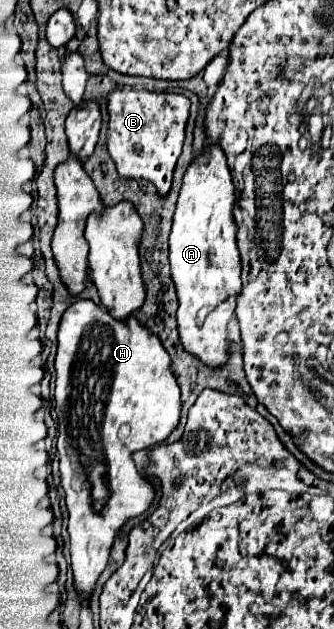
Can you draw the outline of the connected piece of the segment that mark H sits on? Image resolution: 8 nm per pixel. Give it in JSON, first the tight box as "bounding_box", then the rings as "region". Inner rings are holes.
{"bounding_box":[55,299,181,601],"region":[[[89,299],[75,301],[63,315],[59,325],[59,349],[55,357],[57,371],[57,387],[55,401],[59,413],[59,437],[57,437],[57,453],[61,459],[61,485],[67,495],[69,509],[69,535],[71,535],[71,571],[73,571],[73,587],[79,595],[79,601],[89,601],[95,591],[95,583],[103,573],[109,549],[113,545],[117,529],[129,519],[137,517],[153,501],[153,487],[137,473],[133,453],[153,447],[161,443],[179,423],[181,417],[181,389],[175,381],[175,375],[169,369],[169,353],[163,349],[157,335],[145,329],[137,317],[129,317],[127,321],[113,319],[105,307],[97,307]],[[101,467],[107,497],[103,503],[97,503],[91,497],[91,473]]]}

